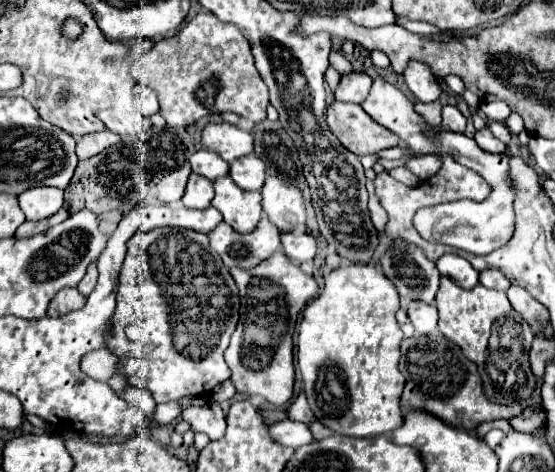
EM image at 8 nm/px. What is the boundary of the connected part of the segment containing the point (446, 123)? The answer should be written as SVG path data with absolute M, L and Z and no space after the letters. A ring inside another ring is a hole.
M444 106L442 108L442 128L450 132L464 132L466 118L456 106Z

